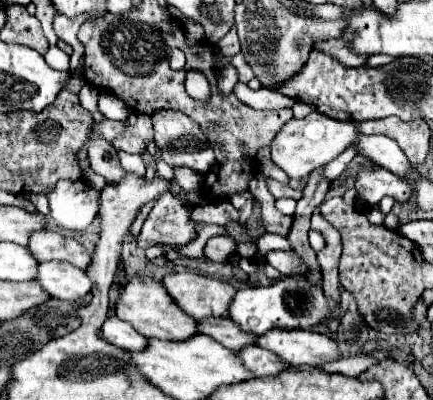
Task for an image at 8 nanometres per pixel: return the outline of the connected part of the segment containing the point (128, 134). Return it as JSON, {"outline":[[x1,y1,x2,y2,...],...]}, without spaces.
{"outline":[[133,112,128,116,127,123,126,132,112,140,111,144,116,150,140,155,147,150,146,142,153,141,151,117]]}

